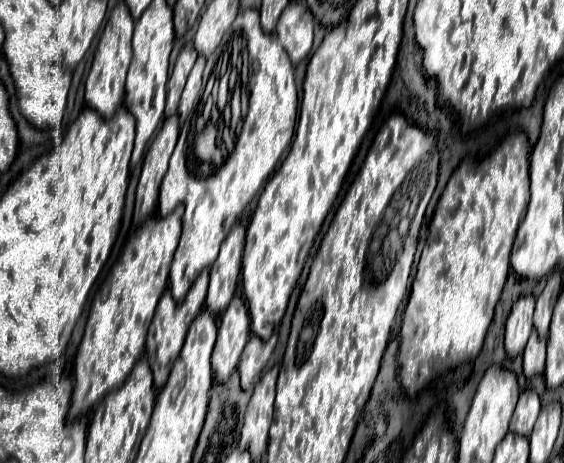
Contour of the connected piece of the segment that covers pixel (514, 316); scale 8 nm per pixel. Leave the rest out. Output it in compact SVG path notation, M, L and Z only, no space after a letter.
M521 296L513 304L513 310L505 326L505 350L509 358L519 356L527 344L533 330L533 310L535 310L533 296Z

